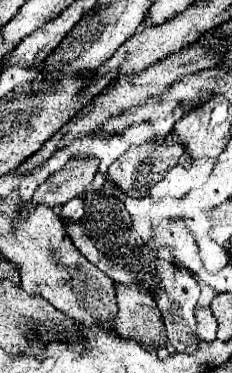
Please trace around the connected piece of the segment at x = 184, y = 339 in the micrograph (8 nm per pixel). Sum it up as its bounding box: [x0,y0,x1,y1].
[154,256,200,354]

